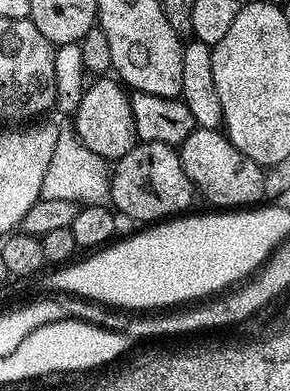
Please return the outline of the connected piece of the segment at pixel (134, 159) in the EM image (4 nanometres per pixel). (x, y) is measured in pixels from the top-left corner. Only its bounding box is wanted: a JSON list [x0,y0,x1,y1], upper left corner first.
[109,142,195,222]

